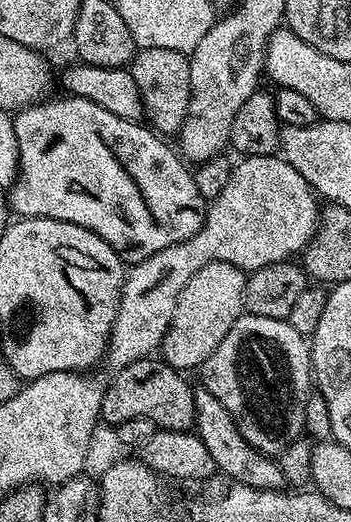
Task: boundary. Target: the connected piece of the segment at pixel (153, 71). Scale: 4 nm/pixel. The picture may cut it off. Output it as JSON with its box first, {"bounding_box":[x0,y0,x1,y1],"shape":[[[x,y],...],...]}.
{"bounding_box":[128,47,191,135],"shape":[[[167,47],[138,48],[133,54],[128,71],[135,79],[135,87],[139,87],[139,95],[145,104],[148,120],[153,120],[152,128],[161,135],[176,134],[189,113],[191,99],[189,57],[179,51],[171,51]]]}

